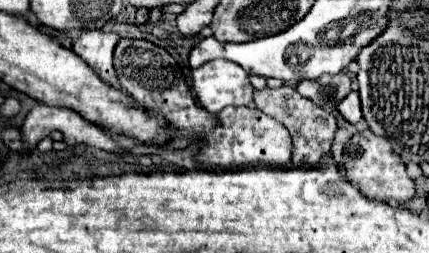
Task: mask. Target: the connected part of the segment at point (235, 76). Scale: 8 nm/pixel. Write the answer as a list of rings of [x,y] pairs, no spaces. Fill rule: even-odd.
[[[222,58],[192,70],[192,88],[210,114],[218,114],[224,106],[246,106],[254,92],[250,76],[238,64]]]

